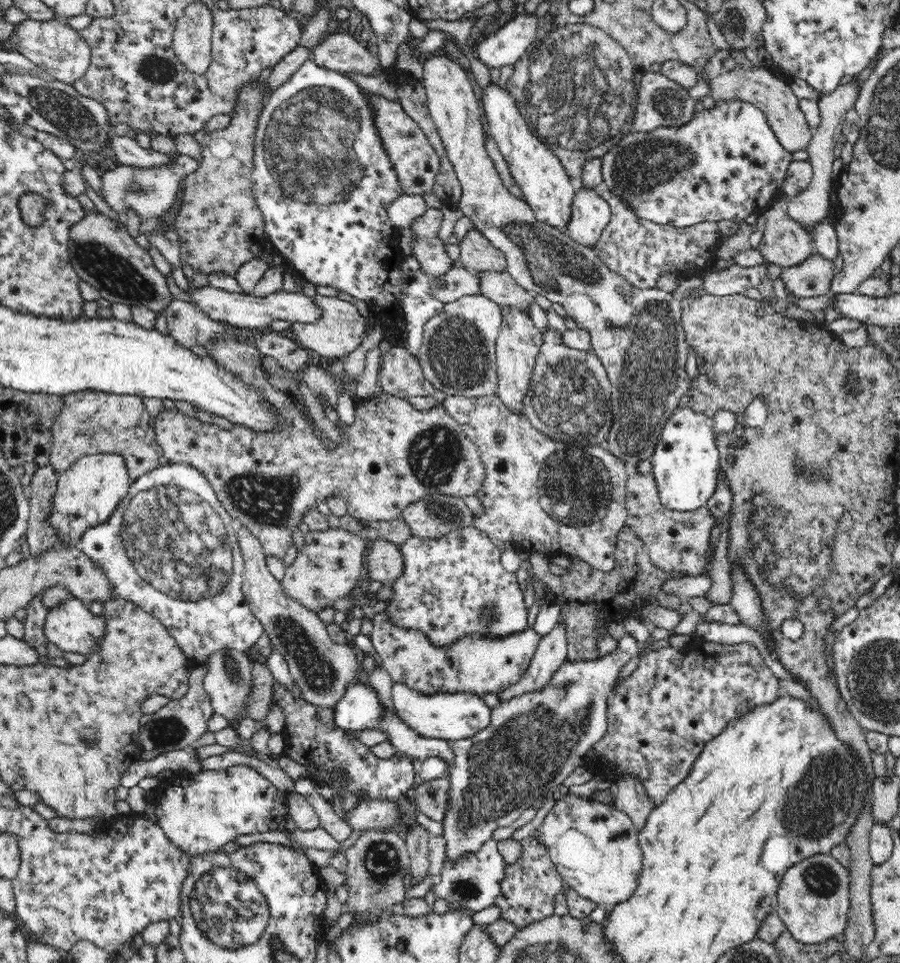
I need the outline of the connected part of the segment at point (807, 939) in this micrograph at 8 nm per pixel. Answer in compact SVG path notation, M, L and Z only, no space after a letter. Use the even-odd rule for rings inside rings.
M816 854L789 868L777 890L775 912L792 936L803 944L840 939L847 925L850 906L849 869L831 854Z

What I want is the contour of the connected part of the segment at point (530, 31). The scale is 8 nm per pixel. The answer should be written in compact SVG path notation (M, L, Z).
M535 13L509 18L498 30L483 37L478 45L479 59L493 68L518 62L539 36L539 22L540 17Z

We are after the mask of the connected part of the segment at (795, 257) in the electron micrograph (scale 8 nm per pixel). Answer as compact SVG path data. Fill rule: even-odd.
M775 199L763 212L766 228L758 247L767 262L791 267L815 253L813 236L788 213L788 199Z

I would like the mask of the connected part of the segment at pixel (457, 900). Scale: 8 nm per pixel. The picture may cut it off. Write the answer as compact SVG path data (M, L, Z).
M490 838L490 840L484 842L478 853L470 854L468 858L464 858L452 867L446 865L443 868L442 880L436 886L433 886L434 894L438 898L448 900L454 911L458 908L468 908L478 912L495 904L496 897L502 892L502 882L506 880L506 868L508 866L504 857L500 855L498 845L498 840Z

